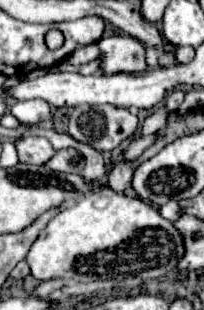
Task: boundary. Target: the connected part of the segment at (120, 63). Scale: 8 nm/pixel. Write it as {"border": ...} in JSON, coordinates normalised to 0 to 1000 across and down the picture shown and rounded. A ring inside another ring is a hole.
{"border":[[[539,116],[480,135],[500,168],[500,226],[510,239],[627,232],[667,239],[716,226],[706,142],[647,116]]]}

